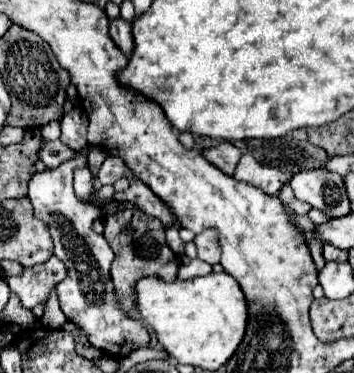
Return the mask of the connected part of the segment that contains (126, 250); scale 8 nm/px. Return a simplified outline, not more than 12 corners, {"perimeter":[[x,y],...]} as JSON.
{"perimeter":[[139,210],[105,218],[113,284],[135,318],[135,282],[177,278],[161,220]]}

